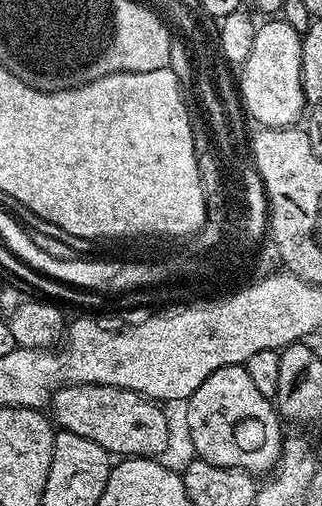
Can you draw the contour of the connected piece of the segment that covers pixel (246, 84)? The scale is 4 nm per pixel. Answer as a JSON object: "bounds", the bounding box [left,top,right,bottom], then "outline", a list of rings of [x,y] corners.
{"bounds":[238,19,305,128],"outline":[[[267,19],[256,28],[253,51],[238,70],[239,93],[247,113],[259,127],[285,128],[294,126],[305,113],[305,98],[301,83],[301,35],[281,19]]]}

